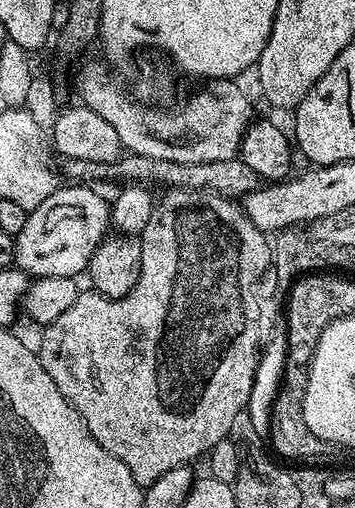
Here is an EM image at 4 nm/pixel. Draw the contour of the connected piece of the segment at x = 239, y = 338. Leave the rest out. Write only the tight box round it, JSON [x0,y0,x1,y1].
[36,187,272,488]

